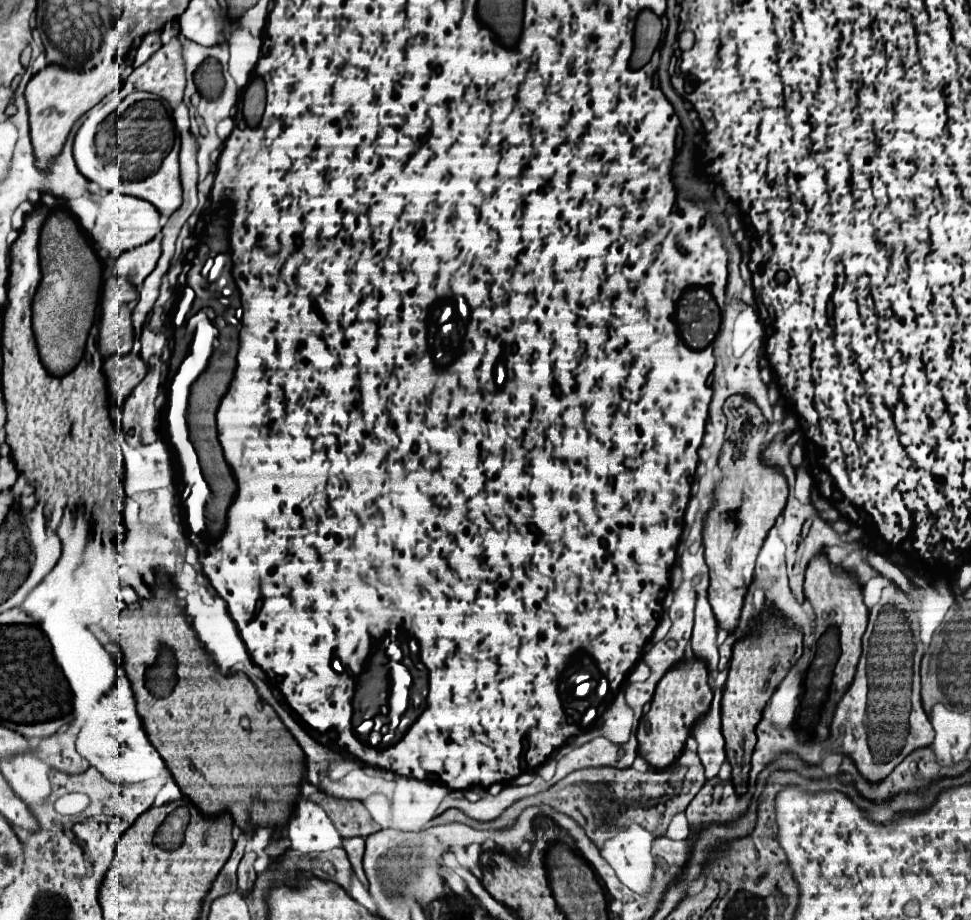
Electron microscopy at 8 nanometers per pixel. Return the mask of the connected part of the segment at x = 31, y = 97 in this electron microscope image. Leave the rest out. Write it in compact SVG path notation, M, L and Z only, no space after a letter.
M126 57L122 63L114 61L102 61L92 69L66 69L62 65L46 65L42 71L38 71L26 85L26 103L30 113L30 133L32 133L32 145L36 153L36 163L40 169L46 169L50 159L62 151L62 145L74 125L76 119L80 119L90 107L94 107L100 99L104 99L108 93L112 93L120 79L124 67L130 63L130 57Z

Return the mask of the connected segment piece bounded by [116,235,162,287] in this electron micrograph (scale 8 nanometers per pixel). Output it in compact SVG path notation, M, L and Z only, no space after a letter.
M156 235L154 239L150 239L148 243L128 249L118 257L118 267L116 273L124 275L130 279L130 283L134 283L136 287L140 287L140 283L152 273L152 269L156 267L156 261L160 257L160 245L162 235Z

